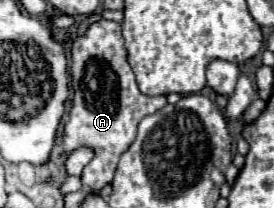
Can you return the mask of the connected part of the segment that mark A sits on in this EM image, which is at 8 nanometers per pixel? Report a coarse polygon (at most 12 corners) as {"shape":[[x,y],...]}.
{"shape":[[121,24],[71,44],[63,148],[91,148],[91,192],[113,180],[139,122],[167,104],[139,92]]}

